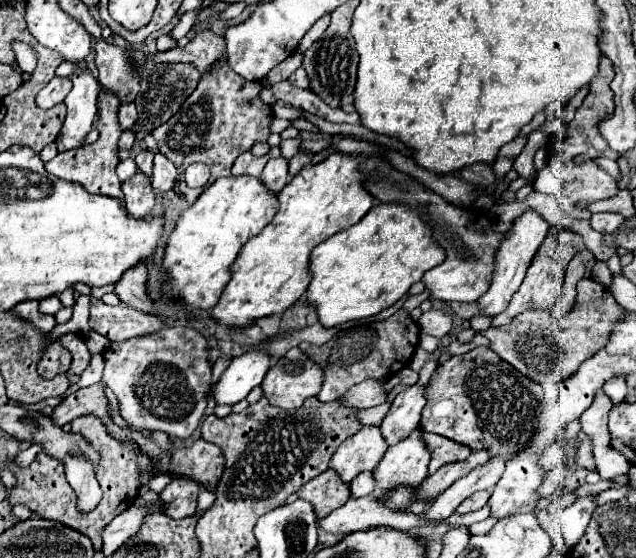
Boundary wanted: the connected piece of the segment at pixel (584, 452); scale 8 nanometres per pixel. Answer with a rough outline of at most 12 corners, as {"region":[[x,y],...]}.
{"region":[[583,439],[577,449],[581,467],[595,469],[591,439]]}

